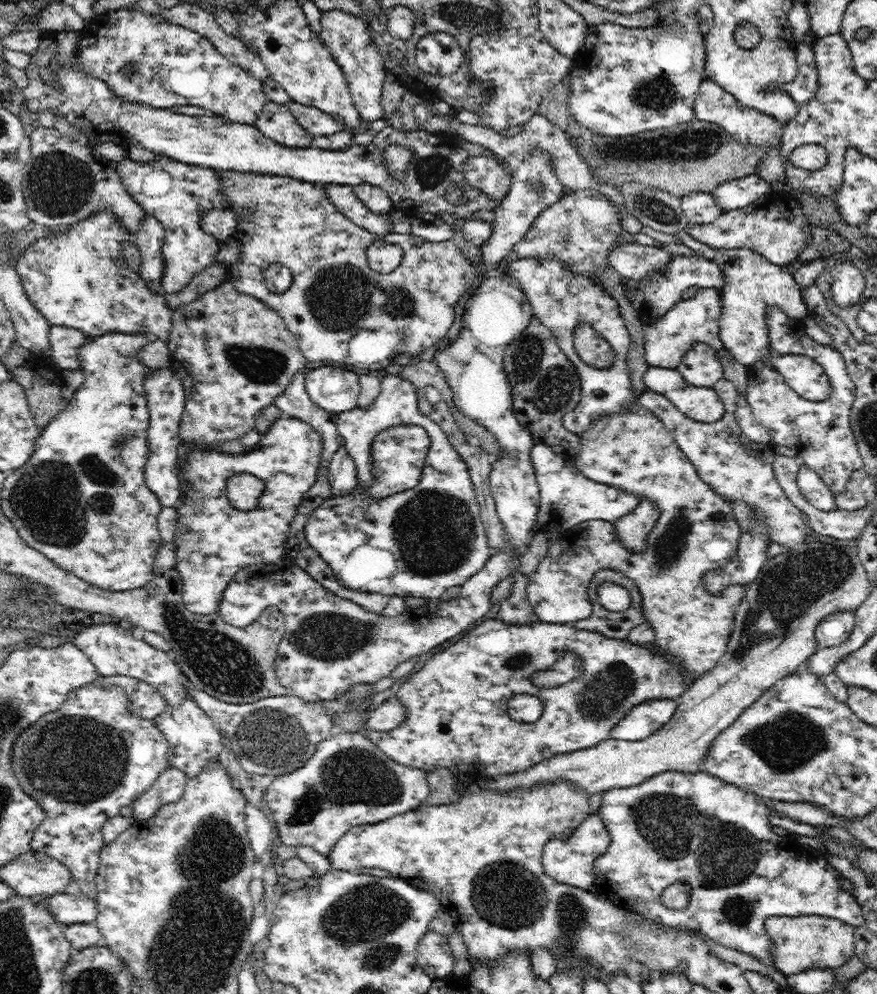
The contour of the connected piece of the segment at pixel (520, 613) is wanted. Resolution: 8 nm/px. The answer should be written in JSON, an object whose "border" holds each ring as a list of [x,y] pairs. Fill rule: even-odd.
{"border":[[[514,570],[507,579],[512,580],[511,593],[500,605],[498,618],[508,622],[508,625],[526,624],[533,611],[527,595],[529,577],[521,573],[520,570]]]}

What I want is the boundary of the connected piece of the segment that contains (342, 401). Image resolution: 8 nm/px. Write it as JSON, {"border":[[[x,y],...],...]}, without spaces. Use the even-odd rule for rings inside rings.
{"border":[[[321,366],[306,371],[305,389],[309,399],[332,414],[340,414],[358,406],[359,372]]]}

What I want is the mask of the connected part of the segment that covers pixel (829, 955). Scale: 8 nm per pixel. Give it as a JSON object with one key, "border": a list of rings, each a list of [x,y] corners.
{"border":[[[772,916],[765,922],[772,941],[773,966],[786,977],[812,967],[836,969],[854,955],[855,927],[827,916]]]}

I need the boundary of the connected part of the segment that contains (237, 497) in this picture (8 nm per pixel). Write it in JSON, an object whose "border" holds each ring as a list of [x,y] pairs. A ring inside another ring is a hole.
{"border":[[[244,473],[232,475],[226,483],[226,494],[230,504],[238,510],[254,510],[258,498],[264,492],[264,481]]]}

